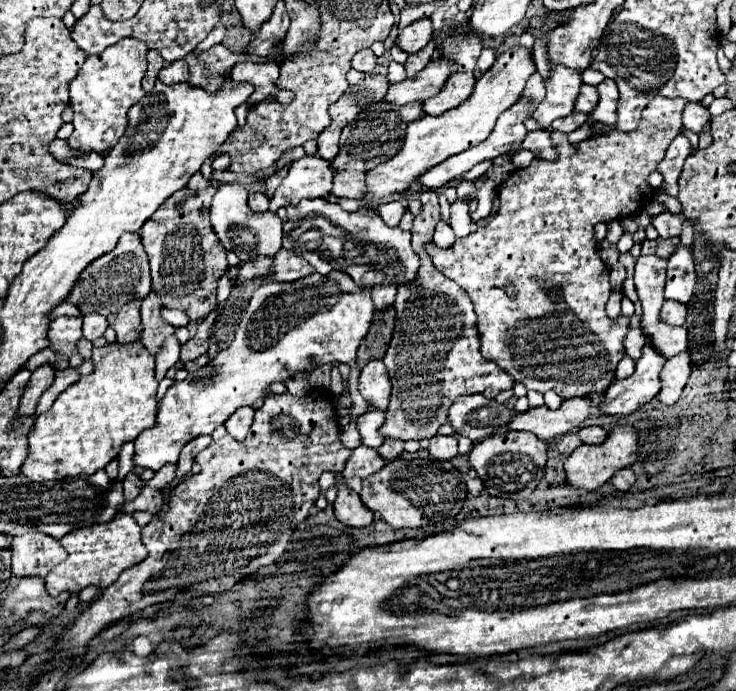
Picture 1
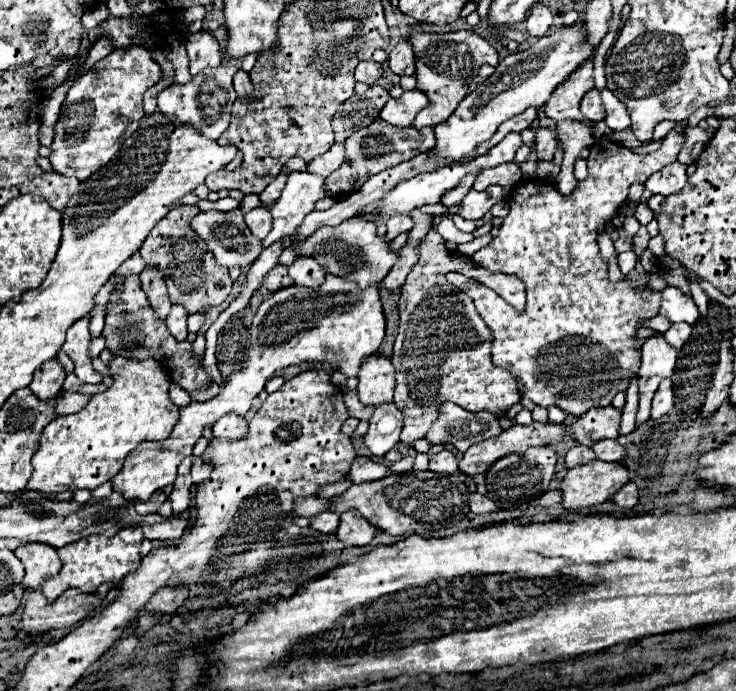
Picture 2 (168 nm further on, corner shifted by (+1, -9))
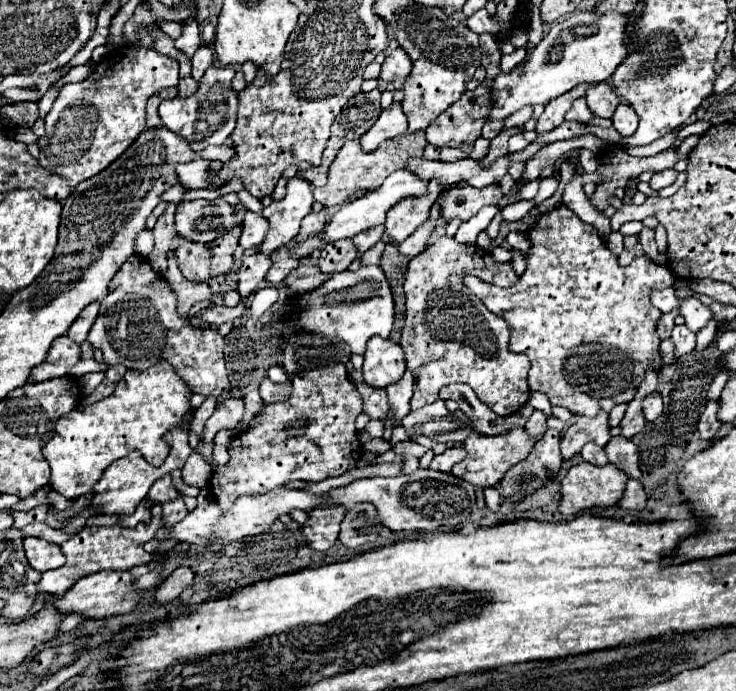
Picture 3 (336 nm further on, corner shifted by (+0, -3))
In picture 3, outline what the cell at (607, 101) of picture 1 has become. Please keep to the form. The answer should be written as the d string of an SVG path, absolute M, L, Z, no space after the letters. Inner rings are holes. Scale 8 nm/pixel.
M621 104L613 114L613 126L621 136L631 136L637 130L637 114L627 104Z

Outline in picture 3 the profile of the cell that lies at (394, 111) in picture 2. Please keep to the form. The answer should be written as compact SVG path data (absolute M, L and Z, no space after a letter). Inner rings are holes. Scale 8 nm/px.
M391 104L391 108L381 112L377 122L371 126L371 130L359 138L361 150L375 152L381 142L391 140L403 132L407 132L407 116L403 114L399 104Z

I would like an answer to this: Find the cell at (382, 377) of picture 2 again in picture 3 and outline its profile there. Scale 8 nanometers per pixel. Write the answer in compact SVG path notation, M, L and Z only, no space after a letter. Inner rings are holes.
M373 336L367 342L365 362L363 362L363 378L365 384L373 388L387 388L391 382L397 382L405 372L405 352L401 344Z

